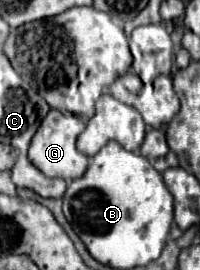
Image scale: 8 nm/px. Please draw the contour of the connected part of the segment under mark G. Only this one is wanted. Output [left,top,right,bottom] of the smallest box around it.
[28,109,88,181]

